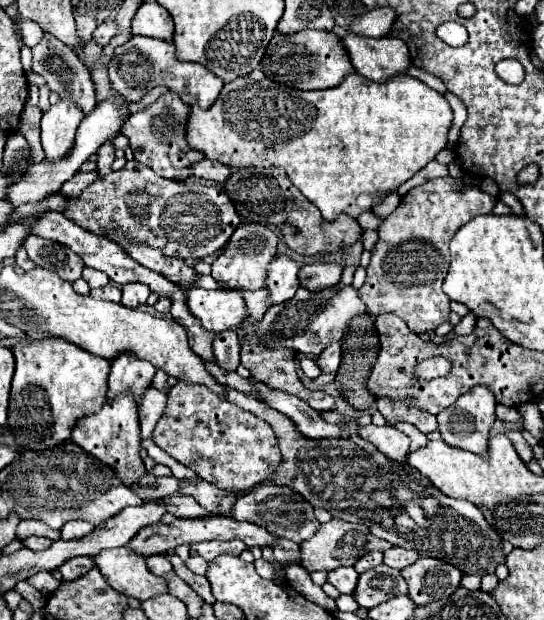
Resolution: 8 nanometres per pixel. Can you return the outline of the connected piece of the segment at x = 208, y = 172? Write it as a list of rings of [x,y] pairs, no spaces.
[[[204,158],[202,162],[198,162],[196,166],[192,166],[192,172],[194,176],[198,178],[204,178],[204,180],[214,180],[214,182],[220,182],[224,184],[230,176],[232,176],[232,168],[220,164],[220,162],[212,162],[208,158]]]

